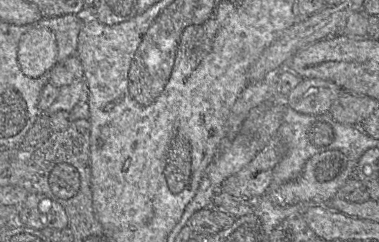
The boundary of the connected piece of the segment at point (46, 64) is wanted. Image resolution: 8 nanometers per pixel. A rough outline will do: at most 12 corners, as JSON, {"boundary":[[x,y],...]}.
{"boundary":[[32,27],[20,38],[17,60],[38,78],[56,64],[49,30]]}

